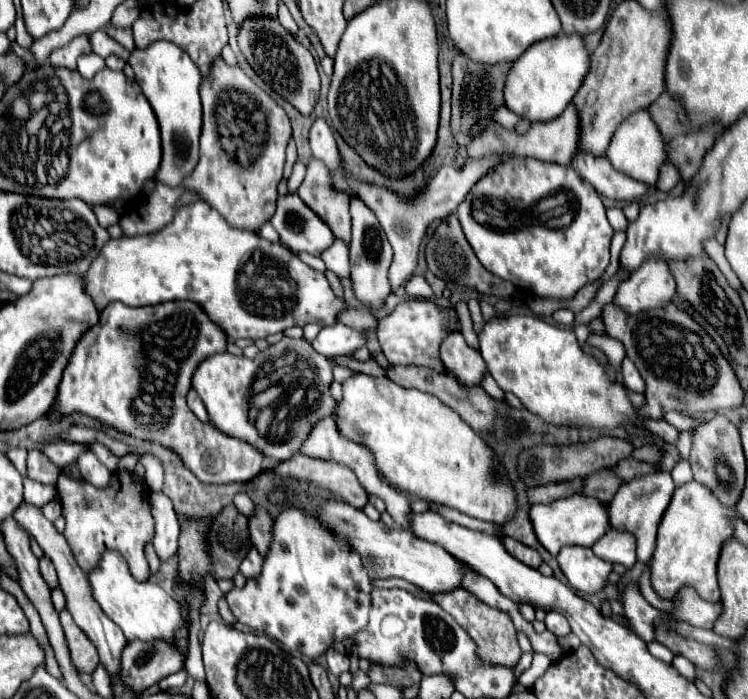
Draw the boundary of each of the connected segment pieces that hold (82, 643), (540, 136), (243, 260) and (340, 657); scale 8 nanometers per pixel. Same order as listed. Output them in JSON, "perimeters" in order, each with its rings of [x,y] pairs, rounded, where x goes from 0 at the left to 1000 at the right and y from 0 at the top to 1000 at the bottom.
{"perimeters":[[[[87,871],[79,877],[79,886],[82,886],[82,897],[87,903],[90,920],[92,920],[98,954],[103,957],[103,963],[122,966],[132,951],[127,926],[122,926],[122,917],[116,917],[116,911],[111,911],[111,906],[106,906],[106,897],[100,894],[100,888],[95,888],[95,880]]],[[[766,147],[758,150],[758,156],[739,173],[729,176],[713,176],[710,185],[702,193],[694,193],[689,187],[672,185],[667,176],[654,176],[638,196],[632,196],[624,205],[624,219],[627,225],[643,225],[643,222],[659,222],[659,219],[672,219],[672,222],[691,222],[691,225],[718,225],[731,222],[731,230],[739,233],[753,233],[763,230],[763,225],[774,216],[774,199],[777,199],[777,182],[774,182],[774,165]]],[[[258,290],[255,296],[239,299],[234,305],[234,313],[205,336],[148,342],[135,356],[132,368],[122,376],[122,385],[114,391],[114,399],[116,399],[116,419],[122,422],[127,436],[132,436],[132,442],[140,442],[151,431],[183,439],[183,436],[210,436],[221,431],[255,428],[266,433],[287,456],[287,462],[301,471],[301,476],[309,485],[325,485],[325,482],[357,485],[360,479],[381,474],[392,465],[408,468],[410,462],[421,459],[448,465],[451,448],[461,439],[461,431],[448,425],[432,391],[400,373],[381,351],[354,345],[338,330],[309,325],[277,290]]],[[[440,928],[440,931],[437,931],[437,951],[440,951],[440,960],[443,960],[448,969],[453,969],[456,963],[467,960],[467,940],[459,937],[459,934],[451,934],[451,931],[445,931],[445,928]]]]}

